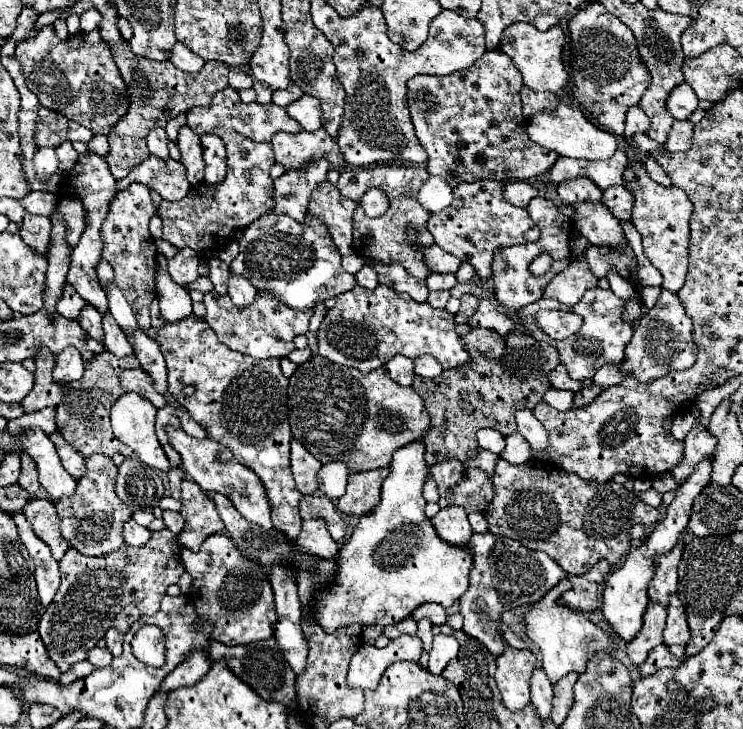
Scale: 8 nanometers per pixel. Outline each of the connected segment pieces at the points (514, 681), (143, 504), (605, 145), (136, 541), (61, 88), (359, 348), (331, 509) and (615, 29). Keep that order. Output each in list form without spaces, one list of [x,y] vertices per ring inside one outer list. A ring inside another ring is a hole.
[[[509,648],[497,658],[497,688],[509,710],[521,710],[529,704],[529,678],[535,668],[535,656],[529,650]]]
[[[127,458],[119,466],[115,492],[135,512],[153,510],[163,498],[165,488],[155,468],[139,462],[137,458]]]
[[[561,104],[555,110],[555,118],[553,116],[545,116],[545,114],[537,114],[529,120],[527,124],[527,134],[529,138],[549,150],[555,150],[559,156],[569,156],[569,158],[585,158],[585,160],[607,160],[613,156],[613,152],[617,150],[617,140],[613,134],[607,134],[605,130],[593,126],[577,106],[571,104]]]
[[[127,520],[123,524],[123,538],[125,538],[125,544],[129,544],[129,546],[143,546],[149,542],[151,532],[147,528],[139,526],[135,520]]]
[[[45,26],[35,38],[19,42],[15,56],[19,58],[29,90],[39,98],[39,102],[45,108],[83,124],[93,134],[107,136],[115,122],[127,114],[127,86],[115,66],[109,46],[101,40],[99,30],[87,34],[79,32],[61,42],[53,26]]]
[[[355,286],[337,296],[335,306],[327,310],[327,316],[319,326],[317,338],[319,356],[341,366],[357,368],[363,374],[385,366],[395,354],[403,354],[411,360],[421,354],[431,354],[443,368],[463,366],[469,360],[469,354],[455,332],[453,314],[433,308],[429,302],[419,304],[413,298],[407,298],[407,294],[399,294],[387,286],[377,286],[375,290]]]
[[[311,494],[311,496],[303,496],[299,500],[299,510],[301,510],[301,518],[323,518],[327,524],[329,534],[333,536],[333,540],[341,542],[345,536],[345,522],[339,514],[339,510],[333,506],[333,502],[329,498],[321,498],[319,494]]]
[[[591,2],[585,8],[581,8],[575,16],[569,18],[569,44],[567,44],[567,70],[569,76],[573,76],[573,90],[571,96],[589,112],[595,116],[595,120],[609,132],[623,136],[625,130],[625,114],[631,106],[637,106],[643,92],[647,90],[651,78],[649,72],[639,56],[637,42],[633,32],[611,12],[605,10],[601,2]]]

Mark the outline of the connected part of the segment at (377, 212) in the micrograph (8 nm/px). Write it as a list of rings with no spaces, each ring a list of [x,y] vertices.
[[[367,190],[363,198],[361,198],[361,208],[370,218],[377,218],[387,210],[387,196],[381,190]]]

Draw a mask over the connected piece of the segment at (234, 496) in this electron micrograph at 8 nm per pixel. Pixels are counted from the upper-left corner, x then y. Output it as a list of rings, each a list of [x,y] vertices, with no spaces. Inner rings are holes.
[[[165,426],[165,432],[169,436],[169,444],[179,452],[181,462],[185,466],[185,472],[203,488],[203,490],[213,490],[213,492],[221,492],[223,496],[227,496],[233,506],[241,512],[241,516],[245,520],[249,520],[251,524],[257,524],[265,530],[271,530],[271,510],[267,504],[267,494],[265,488],[261,484],[261,480],[257,478],[257,474],[253,474],[249,468],[245,468],[243,464],[239,464],[235,460],[235,456],[231,454],[231,450],[219,446],[219,442],[205,438],[205,440],[197,440],[191,438],[189,434],[185,434],[181,428],[175,426]]]

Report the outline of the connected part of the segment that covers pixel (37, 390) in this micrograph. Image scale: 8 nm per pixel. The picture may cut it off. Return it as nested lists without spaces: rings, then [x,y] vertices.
[[[47,346],[39,348],[39,354],[35,354],[35,386],[23,398],[21,406],[25,412],[37,412],[45,406],[53,406],[57,410],[57,430],[63,434],[63,438],[81,454],[93,454],[101,452],[107,456],[113,456],[121,452],[123,456],[133,456],[133,450],[129,450],[123,442],[119,442],[113,436],[111,424],[109,424],[109,410],[115,404],[115,400],[123,394],[123,388],[119,384],[119,372],[125,368],[137,368],[139,362],[137,358],[117,358],[111,352],[101,352],[91,358],[91,362],[85,362],[85,374],[79,378],[79,382],[71,384],[57,384],[51,378],[53,366],[55,366],[55,356]]]

